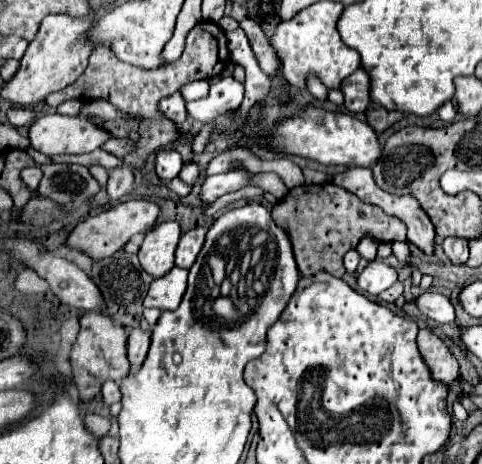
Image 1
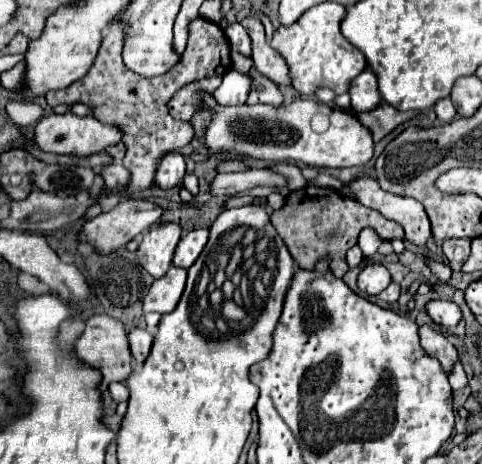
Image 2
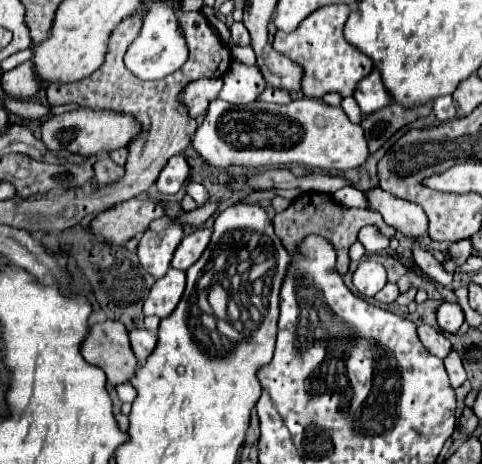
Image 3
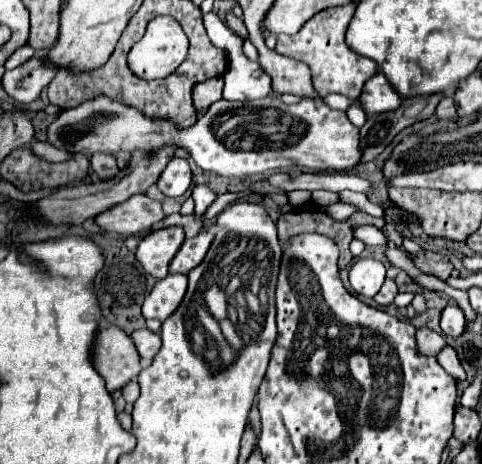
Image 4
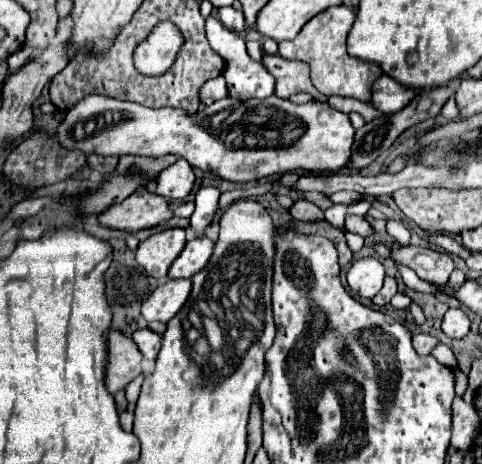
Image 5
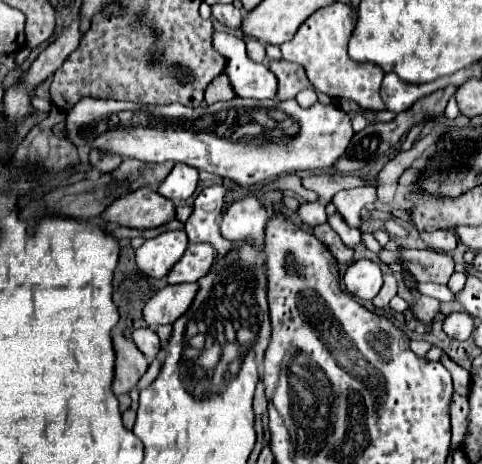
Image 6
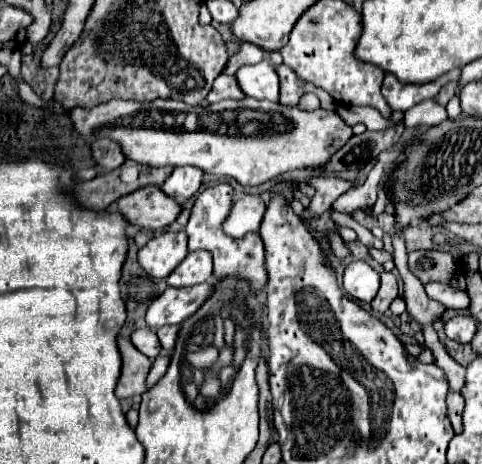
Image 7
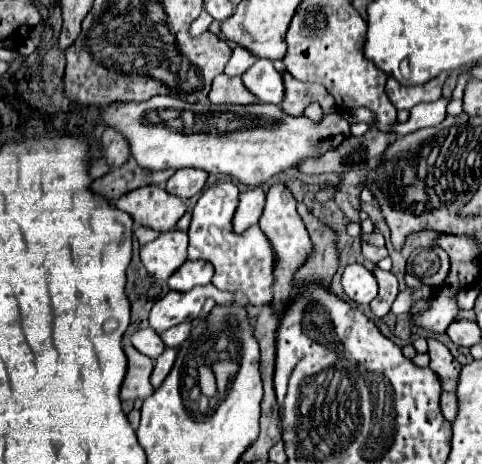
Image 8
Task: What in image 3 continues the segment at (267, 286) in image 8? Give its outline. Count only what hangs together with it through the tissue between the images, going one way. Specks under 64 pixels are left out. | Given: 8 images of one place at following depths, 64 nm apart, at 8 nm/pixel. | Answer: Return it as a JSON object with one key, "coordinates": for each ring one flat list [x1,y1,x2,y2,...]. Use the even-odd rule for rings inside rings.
{"coordinates":[[188,182,186,192,194,198,194,202,196,202,198,206,204,206,204,204,208,202,208,190,206,190,202,184,198,184,198,182]]}

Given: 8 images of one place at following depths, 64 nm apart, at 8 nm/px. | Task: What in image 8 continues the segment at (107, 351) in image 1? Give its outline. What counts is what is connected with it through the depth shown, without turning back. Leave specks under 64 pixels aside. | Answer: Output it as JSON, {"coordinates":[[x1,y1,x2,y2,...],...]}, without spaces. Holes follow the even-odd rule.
{"coordinates":[[130,342,124,344,126,356,128,356,128,372,120,390,122,400,136,400,136,398,148,398,154,388,150,384,150,374,154,368,154,360,140,354]]}

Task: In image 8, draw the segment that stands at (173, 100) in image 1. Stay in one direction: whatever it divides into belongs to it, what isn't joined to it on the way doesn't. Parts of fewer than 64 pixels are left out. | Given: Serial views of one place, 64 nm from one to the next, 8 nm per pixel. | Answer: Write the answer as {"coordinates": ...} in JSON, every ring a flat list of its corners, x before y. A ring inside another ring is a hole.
{"coordinates":[[220,74,210,90,210,102,212,104,254,104,256,98,248,88,244,88,242,78,230,78,226,74]]}

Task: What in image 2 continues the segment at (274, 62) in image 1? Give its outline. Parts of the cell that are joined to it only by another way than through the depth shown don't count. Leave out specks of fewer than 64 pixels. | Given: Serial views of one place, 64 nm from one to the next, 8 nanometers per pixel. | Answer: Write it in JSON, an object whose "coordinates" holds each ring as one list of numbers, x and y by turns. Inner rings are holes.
{"coordinates":[[248,16,242,20,242,26,248,30,248,34,252,38,252,58,254,58,256,70,278,86,280,84,290,86,292,78,288,76,288,64,274,48,270,48,266,34,264,34,262,20]]}

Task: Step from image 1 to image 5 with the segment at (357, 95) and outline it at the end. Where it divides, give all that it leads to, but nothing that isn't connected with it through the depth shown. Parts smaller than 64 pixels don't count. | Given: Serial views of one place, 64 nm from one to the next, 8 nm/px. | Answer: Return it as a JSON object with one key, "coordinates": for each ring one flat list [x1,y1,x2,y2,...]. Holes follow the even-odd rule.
{"coordinates":[[382,74,380,80,376,80,372,86,372,104,386,114,394,114,410,104,416,94,418,92,412,92,412,88,404,88,402,84,396,84,396,80,392,80,388,74]]}

